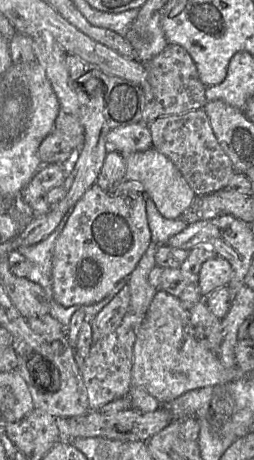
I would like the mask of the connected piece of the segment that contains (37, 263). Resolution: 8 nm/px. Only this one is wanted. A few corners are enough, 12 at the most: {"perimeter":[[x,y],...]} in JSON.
{"perimeter":[[69,215],[44,240],[17,250],[32,263],[26,277],[52,300],[54,245]]}

